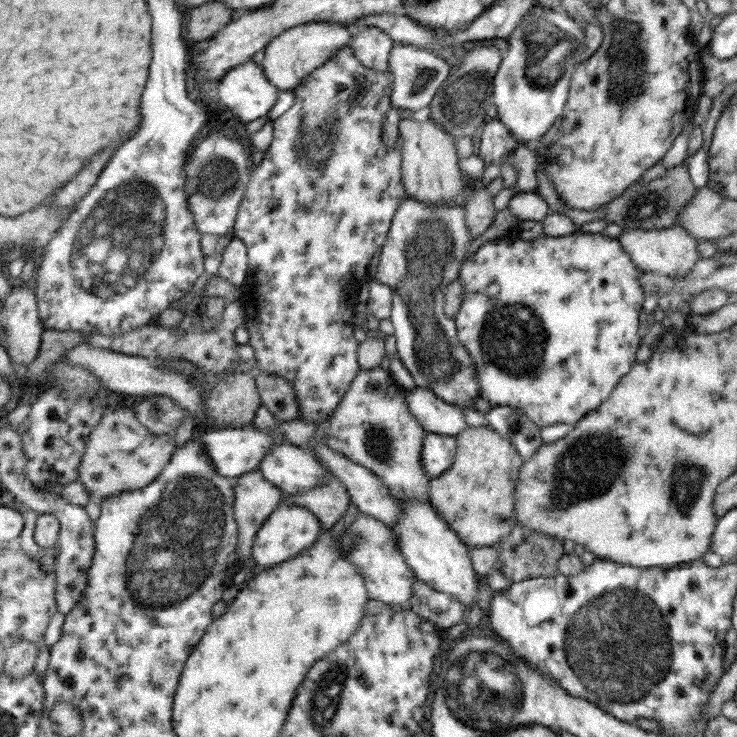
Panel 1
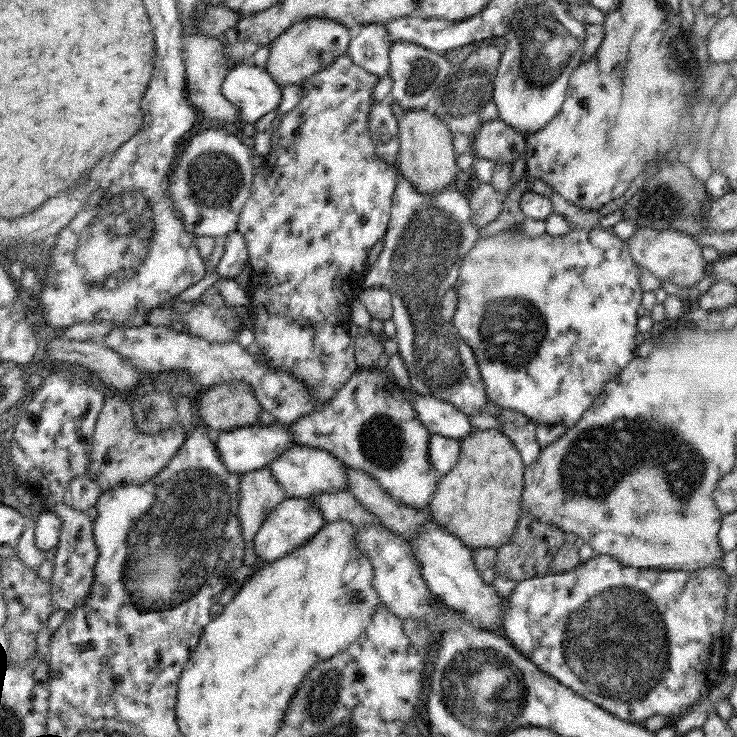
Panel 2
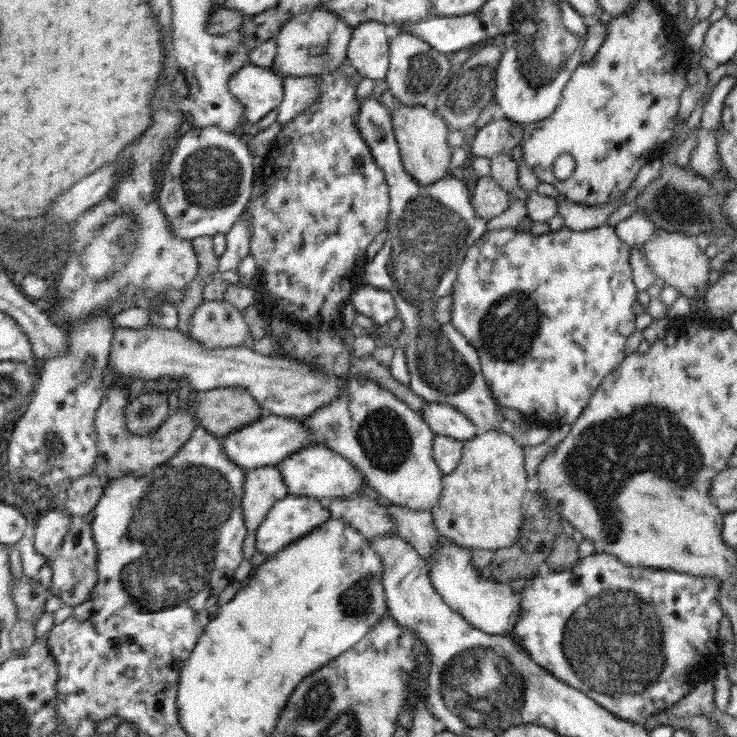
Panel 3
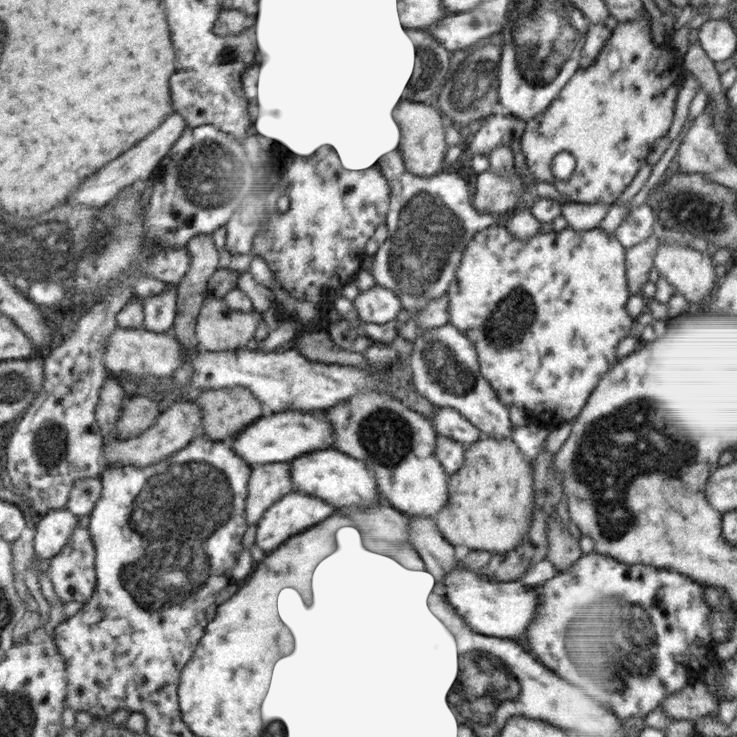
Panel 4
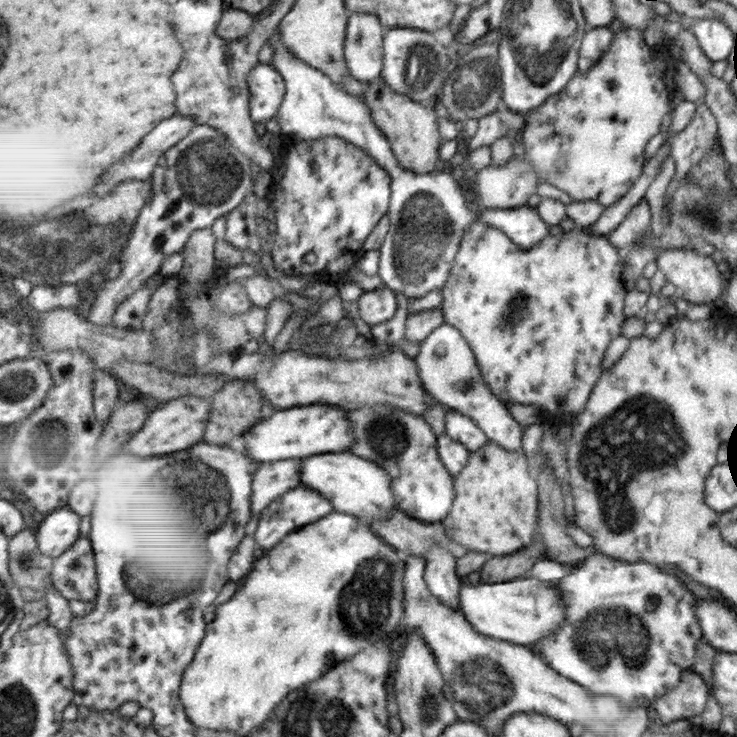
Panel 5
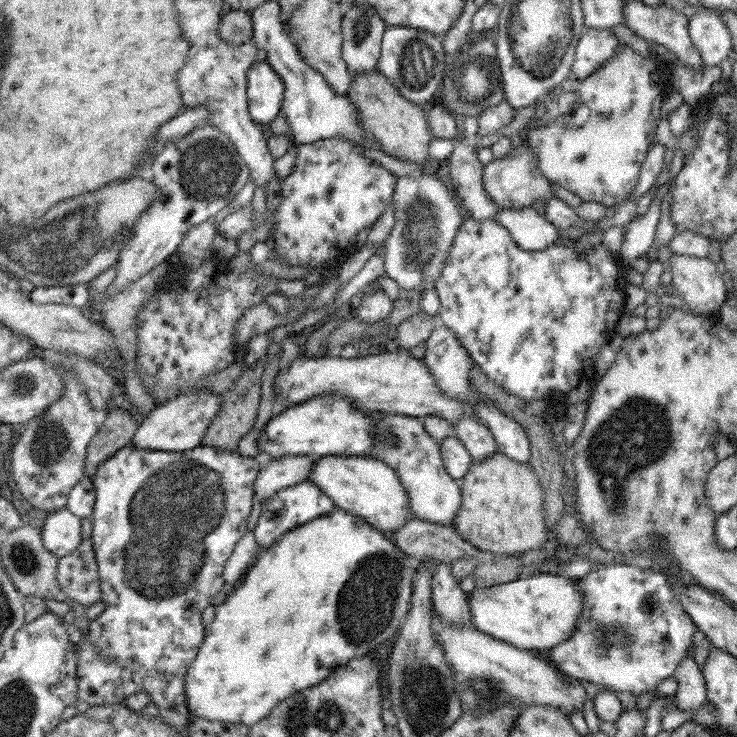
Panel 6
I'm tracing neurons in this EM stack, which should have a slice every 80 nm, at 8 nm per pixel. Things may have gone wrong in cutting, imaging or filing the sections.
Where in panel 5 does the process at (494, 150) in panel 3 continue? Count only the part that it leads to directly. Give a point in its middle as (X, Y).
(507, 123)

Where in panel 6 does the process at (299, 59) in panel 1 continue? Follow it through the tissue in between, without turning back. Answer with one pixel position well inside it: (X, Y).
(317, 29)

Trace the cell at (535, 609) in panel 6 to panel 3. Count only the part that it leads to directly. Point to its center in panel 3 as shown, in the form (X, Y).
(495, 608)

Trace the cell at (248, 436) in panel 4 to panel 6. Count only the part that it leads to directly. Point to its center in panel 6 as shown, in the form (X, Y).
(329, 424)

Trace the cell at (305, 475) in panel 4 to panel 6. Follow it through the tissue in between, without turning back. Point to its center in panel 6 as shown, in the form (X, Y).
(359, 484)

